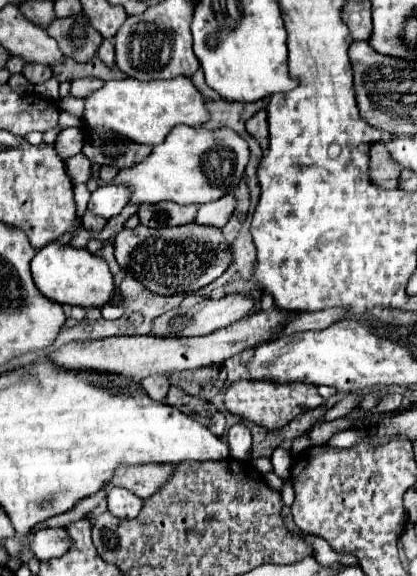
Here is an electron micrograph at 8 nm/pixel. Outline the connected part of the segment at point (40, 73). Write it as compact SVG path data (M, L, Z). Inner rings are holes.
M26 64L22 76L24 76L26 80L30 80L32 84L40 84L40 82L46 82L48 78L52 78L54 74L52 74L50 66L42 66L42 64Z

